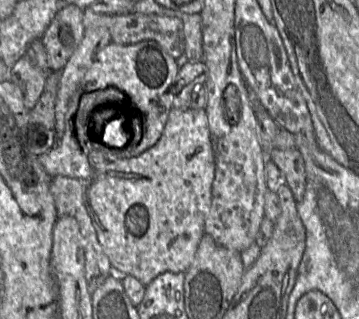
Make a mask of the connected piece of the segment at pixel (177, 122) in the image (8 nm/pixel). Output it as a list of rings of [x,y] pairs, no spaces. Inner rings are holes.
[[[172,108],[159,140],[152,147],[134,157],[122,155],[120,150],[118,146],[113,148],[107,145],[103,151],[86,151],[93,173],[88,179],[82,180],[84,204],[112,271],[131,275],[144,286],[166,271],[185,273],[204,235],[215,174],[214,154],[204,109]]]

